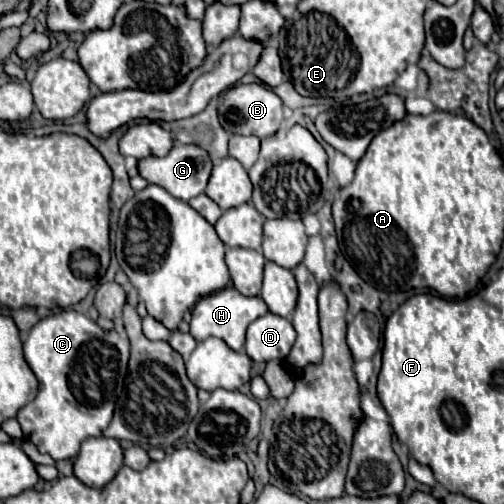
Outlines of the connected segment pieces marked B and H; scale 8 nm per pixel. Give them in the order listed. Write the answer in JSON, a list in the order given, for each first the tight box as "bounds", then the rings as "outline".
[{"bounds":[218,84,282,140],"outline":[[[236,84],[224,92],[218,106],[220,124],[230,134],[254,134],[260,140],[278,132],[282,122],[282,100],[262,84]]]},{"bounds":[190,288,268,352],"outline":[[[224,288],[220,292],[214,292],[206,298],[202,298],[194,310],[192,310],[192,320],[190,320],[190,334],[200,342],[206,340],[210,336],[216,336],[220,340],[224,340],[232,350],[240,352],[244,348],[244,336],[246,336],[246,328],[250,322],[254,322],[256,318],[264,316],[268,312],[266,302],[260,296],[248,298],[242,296],[236,288]]]}]

